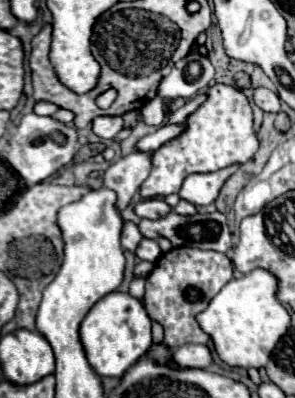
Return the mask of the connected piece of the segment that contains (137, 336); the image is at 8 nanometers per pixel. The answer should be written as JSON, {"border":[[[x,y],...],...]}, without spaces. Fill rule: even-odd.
{"border":[[[110,292],[102,300],[98,300],[80,326],[80,340],[94,372],[98,376],[120,378],[152,346],[150,328],[152,320],[148,318],[142,302],[134,296],[124,292]]]}

